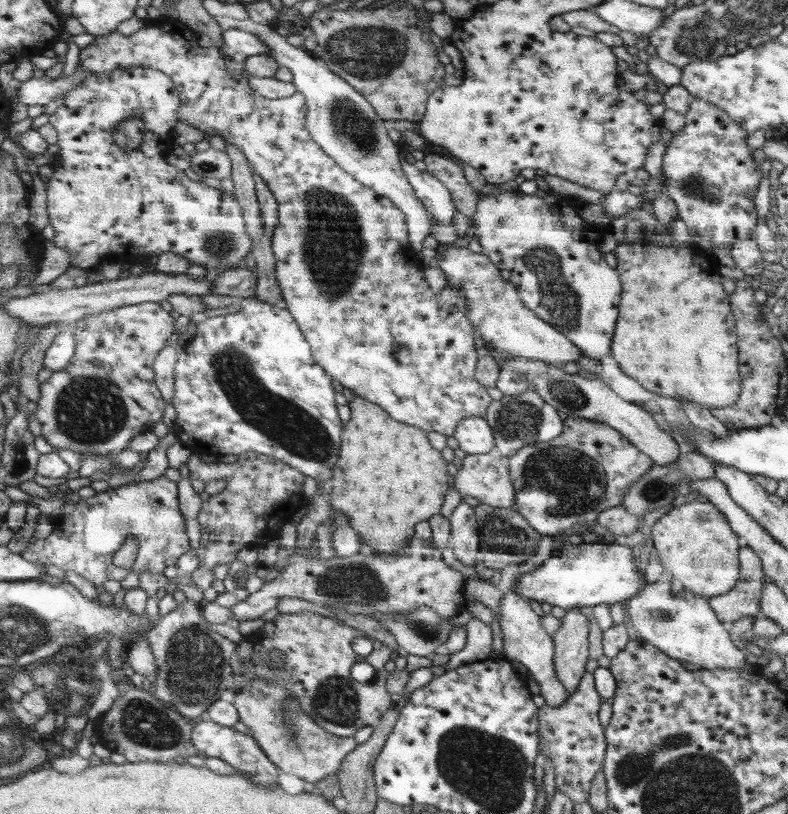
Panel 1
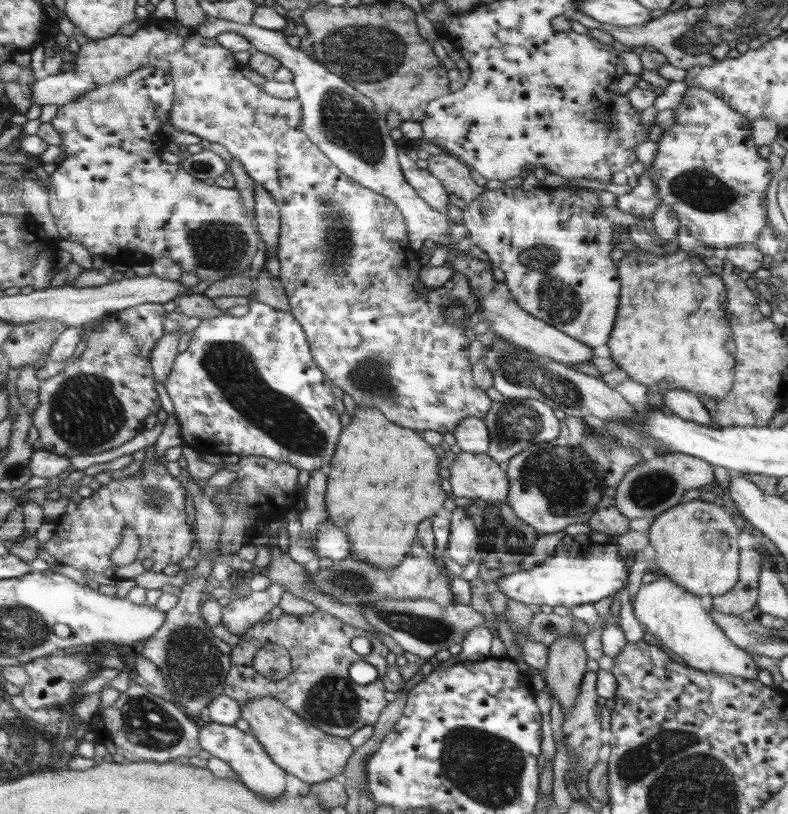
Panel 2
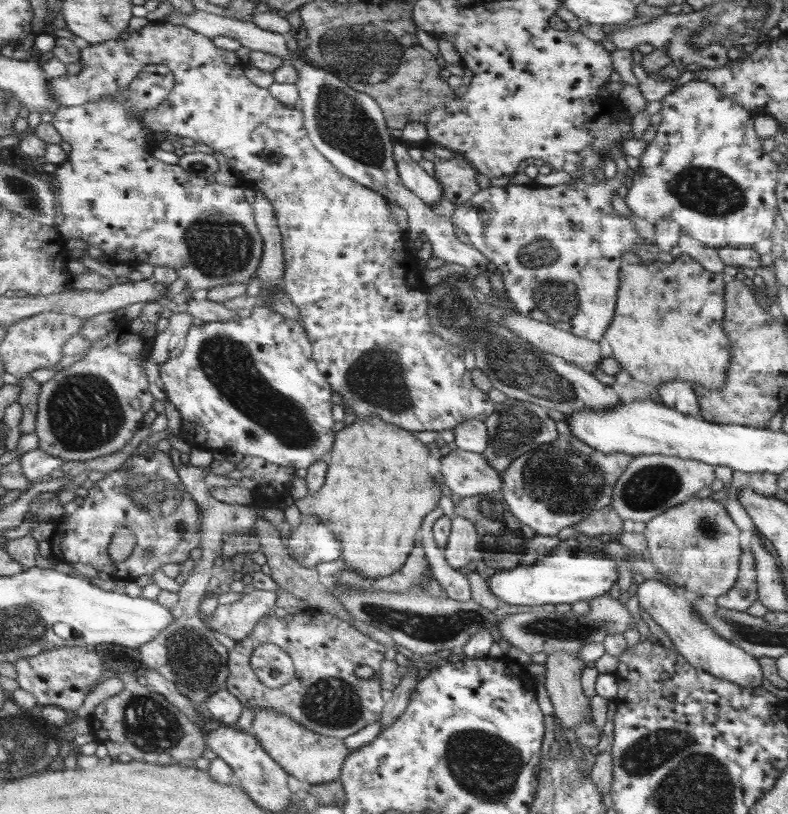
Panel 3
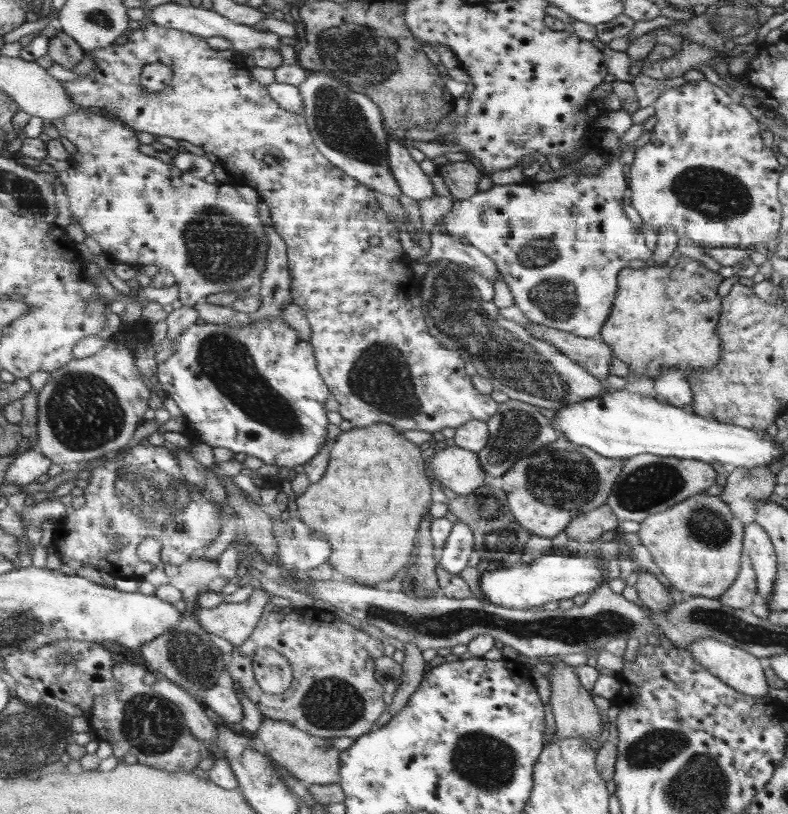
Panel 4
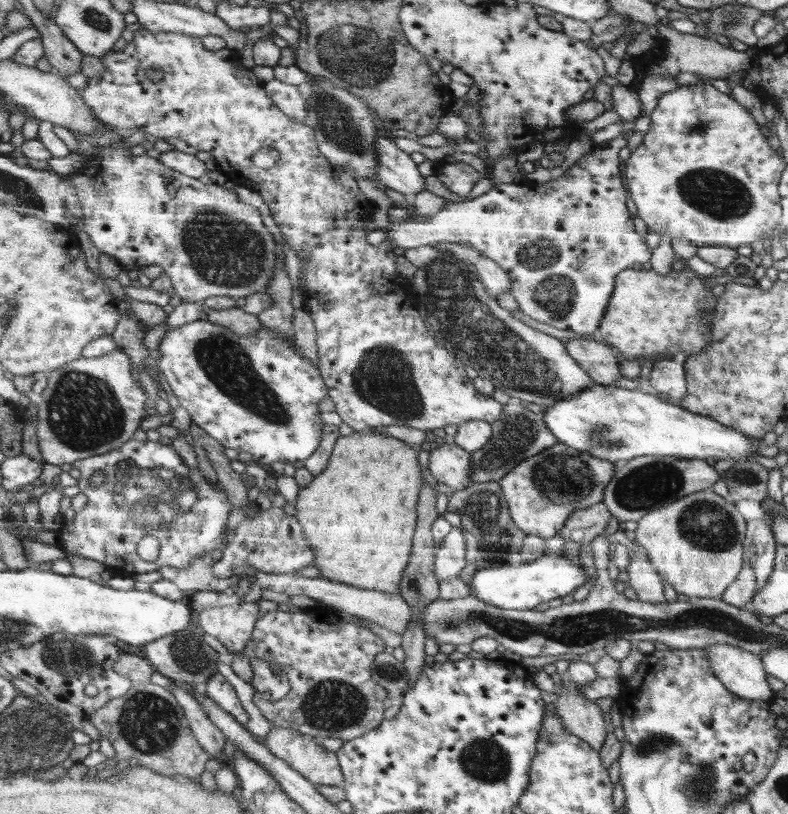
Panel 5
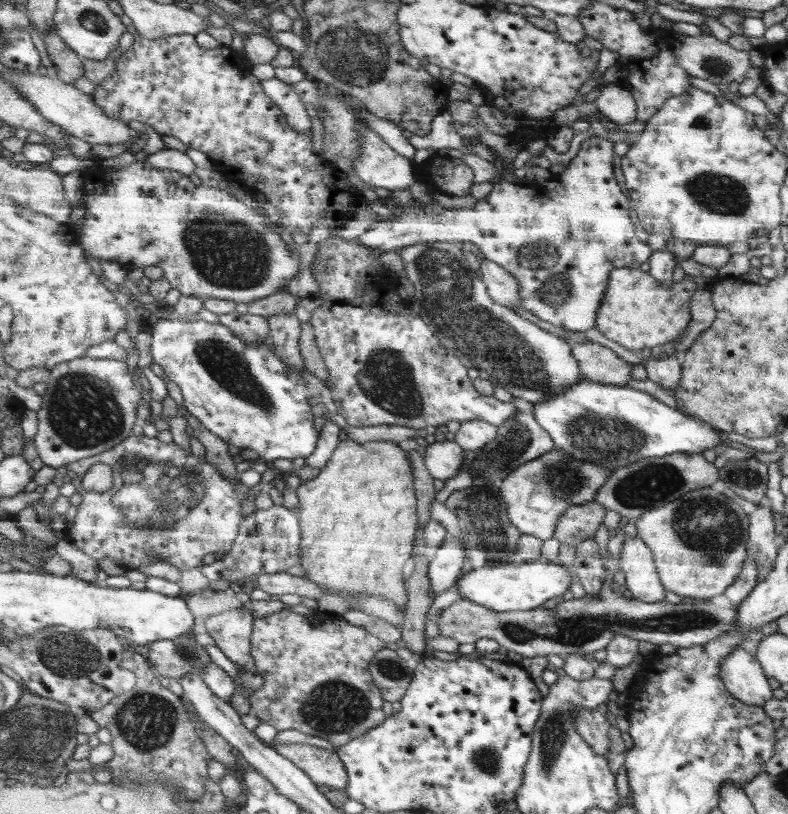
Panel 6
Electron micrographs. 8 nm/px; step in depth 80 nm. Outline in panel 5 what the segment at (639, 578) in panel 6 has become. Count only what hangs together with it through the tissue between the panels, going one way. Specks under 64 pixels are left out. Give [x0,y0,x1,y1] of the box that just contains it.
[626,545,664,604]

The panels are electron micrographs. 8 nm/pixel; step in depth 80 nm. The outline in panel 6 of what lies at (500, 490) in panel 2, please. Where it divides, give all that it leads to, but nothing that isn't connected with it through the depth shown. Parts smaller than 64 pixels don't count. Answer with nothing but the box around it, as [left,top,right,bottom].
[423,441,465,482]

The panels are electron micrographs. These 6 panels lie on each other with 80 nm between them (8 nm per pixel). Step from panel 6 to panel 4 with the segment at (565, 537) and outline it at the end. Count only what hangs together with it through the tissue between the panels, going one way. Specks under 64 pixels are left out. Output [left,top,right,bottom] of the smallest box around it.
[565,504,620,542]

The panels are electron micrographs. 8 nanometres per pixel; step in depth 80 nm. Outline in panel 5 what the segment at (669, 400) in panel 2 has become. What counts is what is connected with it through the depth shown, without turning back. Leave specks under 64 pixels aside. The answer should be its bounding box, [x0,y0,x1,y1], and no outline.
[649,357,687,402]

